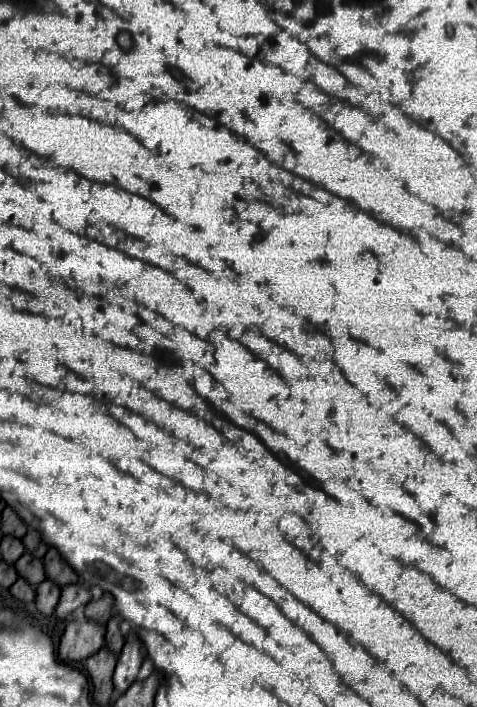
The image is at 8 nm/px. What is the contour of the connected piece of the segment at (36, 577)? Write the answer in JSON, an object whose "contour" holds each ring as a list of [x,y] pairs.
{"contour":[[[22,554],[20,560],[14,564],[18,566],[18,574],[32,586],[36,588],[42,580],[46,580],[46,574],[44,574],[44,566],[42,566],[42,560],[34,558],[32,554]]]}

